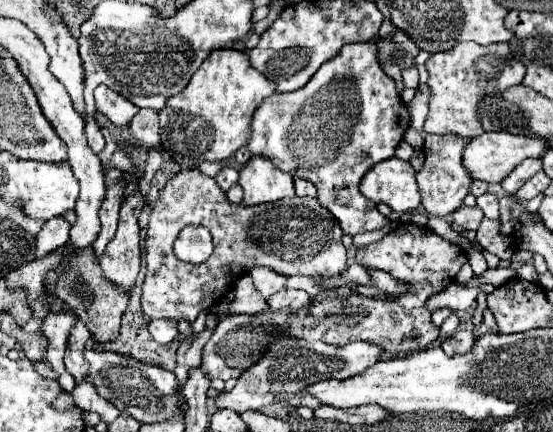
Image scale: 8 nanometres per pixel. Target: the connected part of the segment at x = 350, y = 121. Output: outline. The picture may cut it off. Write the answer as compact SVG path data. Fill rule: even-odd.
M372 38L372 42L344 46L338 58L324 62L314 78L310 78L310 82L300 90L288 94L276 92L266 98L252 118L252 138L248 148L254 156L268 158L274 162L274 166L280 166L280 170L292 174L294 178L312 182L318 190L318 202L334 214L344 234L356 236L358 232L378 230L388 224L388 218L376 210L376 204L360 194L358 184L366 170L394 156L394 150L400 144L408 122L408 108L398 96L396 82L390 80L390 76L386 76L386 72L378 66L378 44L376 38Z

